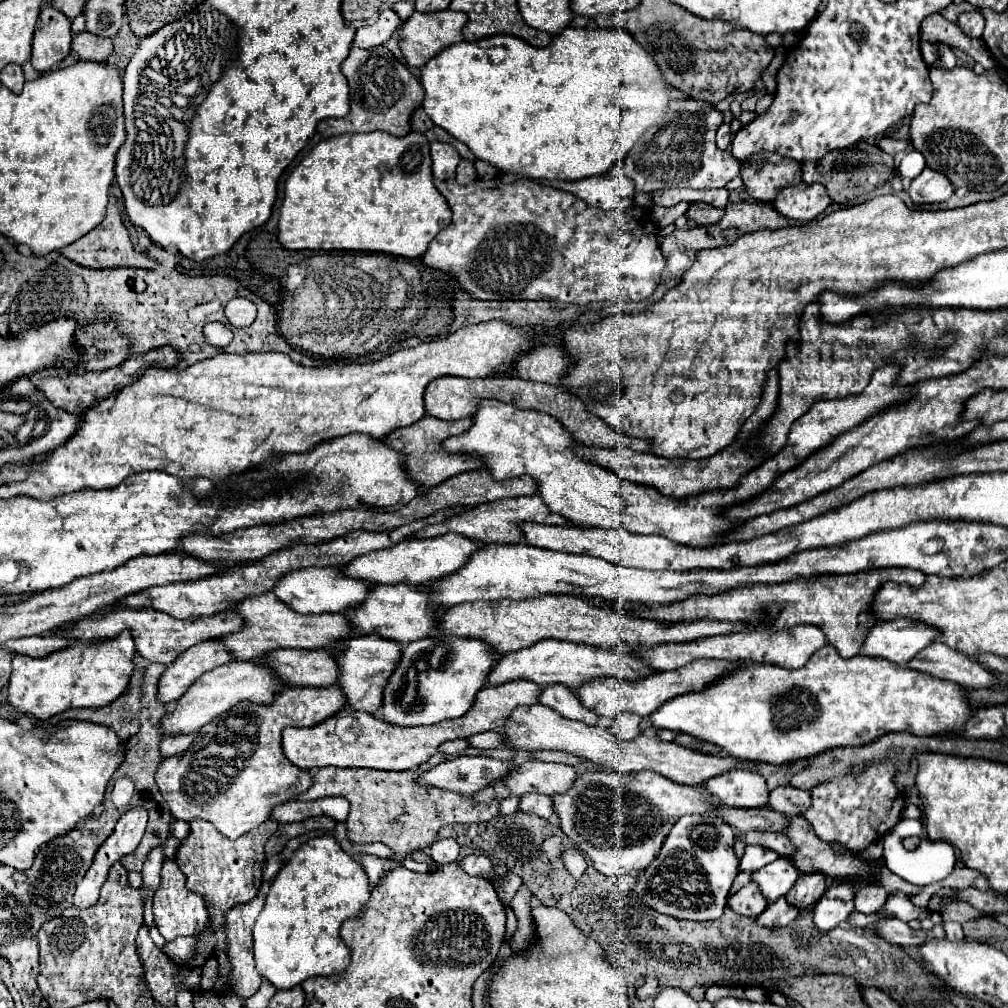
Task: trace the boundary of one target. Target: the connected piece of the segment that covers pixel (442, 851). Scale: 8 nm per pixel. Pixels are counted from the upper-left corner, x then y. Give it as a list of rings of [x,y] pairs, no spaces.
[[[438,839],[430,847],[430,857],[438,865],[454,863],[454,861],[458,861],[458,855],[460,855],[460,845],[454,839]]]

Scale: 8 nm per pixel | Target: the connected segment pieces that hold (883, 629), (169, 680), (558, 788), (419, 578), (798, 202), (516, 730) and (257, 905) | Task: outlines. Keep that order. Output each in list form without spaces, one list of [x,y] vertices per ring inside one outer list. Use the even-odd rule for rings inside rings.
[[[892,619],[878,621],[866,635],[866,641],[860,649],[860,655],[888,659],[896,665],[906,665],[916,653],[928,647],[940,631],[932,625],[910,619]]]
[[[204,641],[182,653],[174,663],[170,663],[158,685],[158,701],[172,703],[178,701],[188,685],[194,685],[198,677],[216,669],[218,665],[230,663],[234,657],[220,645],[220,641]]]
[[[526,761],[518,769],[508,773],[504,783],[510,789],[510,795],[526,795],[526,793],[558,795],[566,793],[576,781],[576,777],[578,771],[570,765]]]
[[[446,533],[440,537],[432,539],[406,539],[400,541],[394,547],[380,549],[368,555],[362,555],[354,559],[352,563],[344,565],[348,577],[364,579],[374,585],[398,585],[398,583],[412,583],[412,585],[422,585],[440,577],[446,577],[448,573],[456,573],[476,549],[482,549],[480,541],[468,541],[468,537],[460,537],[460,533]]]
[[[794,185],[794,187],[784,187],[782,193],[776,195],[774,207],[780,211],[780,215],[794,219],[794,221],[812,221],[816,219],[828,205],[830,197],[824,189],[824,185]]]
[[[536,703],[530,707],[518,707],[508,717],[506,725],[502,727],[502,733],[508,739],[508,747],[512,751],[524,749],[528,753],[538,749],[558,749],[568,751],[572,755],[578,755],[580,759],[596,761],[600,765],[606,765],[608,769],[616,771],[656,771],[658,775],[682,783],[682,785],[704,785],[708,779],[718,777],[720,773],[728,773],[732,769],[754,769],[756,763],[752,761],[740,761],[730,755],[706,755],[688,747],[682,747],[678,743],[666,743],[658,735],[646,735],[640,733],[636,739],[622,743],[614,737],[614,733],[606,727],[588,727],[580,721],[570,721],[558,715],[556,711]]]
[[[258,893],[252,901],[236,905],[226,913],[226,939],[228,939],[228,957],[232,961],[232,989],[238,997],[248,999],[258,991],[262,977],[254,965],[254,945],[252,945],[252,927],[262,911],[264,895]]]

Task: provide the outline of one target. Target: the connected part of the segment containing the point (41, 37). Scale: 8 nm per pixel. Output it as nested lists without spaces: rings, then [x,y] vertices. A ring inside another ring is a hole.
[[[52,5],[40,9],[38,27],[34,29],[34,39],[32,39],[32,57],[30,57],[34,69],[42,73],[50,71],[70,53],[70,43],[72,43],[70,25],[72,21]]]

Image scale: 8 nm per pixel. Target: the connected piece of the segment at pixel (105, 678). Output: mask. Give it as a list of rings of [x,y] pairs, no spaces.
[[[122,631],[116,639],[100,643],[80,643],[62,651],[56,651],[44,659],[32,659],[24,655],[14,655],[12,661],[12,681],[8,683],[8,701],[22,713],[34,715],[36,719],[50,719],[72,707],[106,707],[126,693],[130,677],[134,673],[134,641],[128,631]]]

